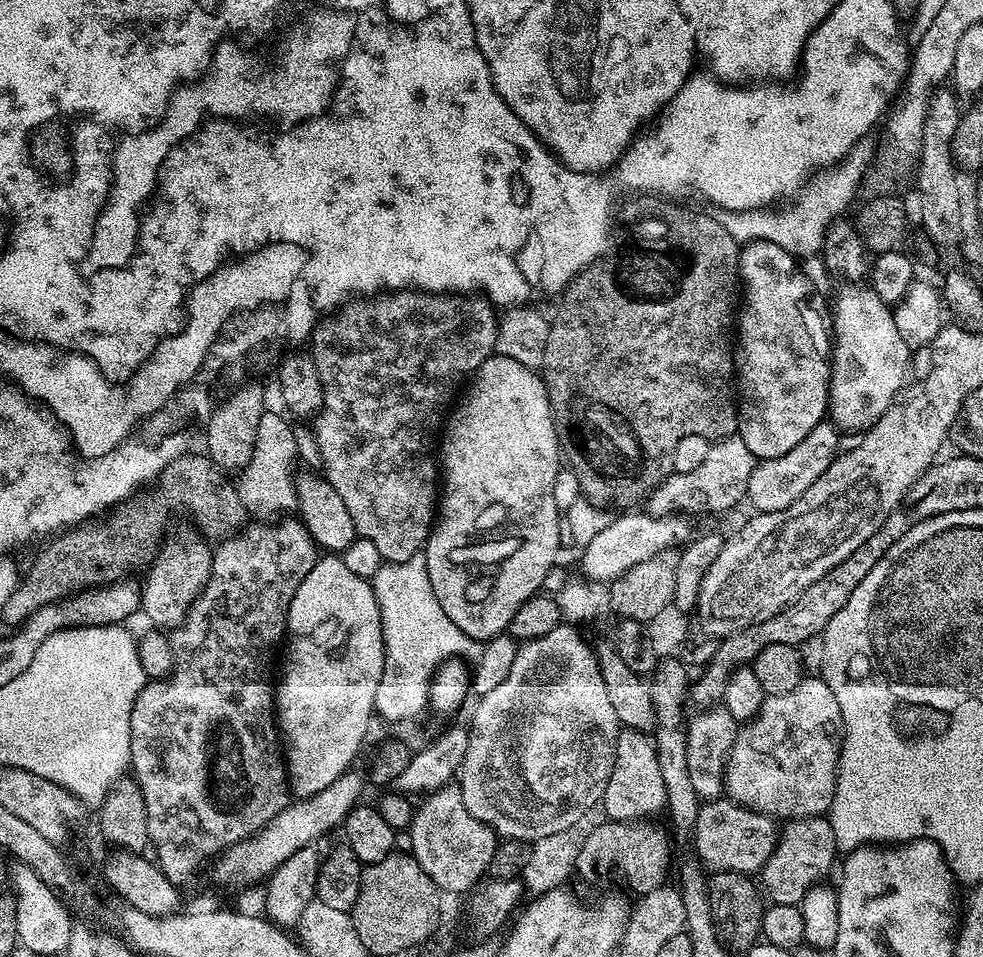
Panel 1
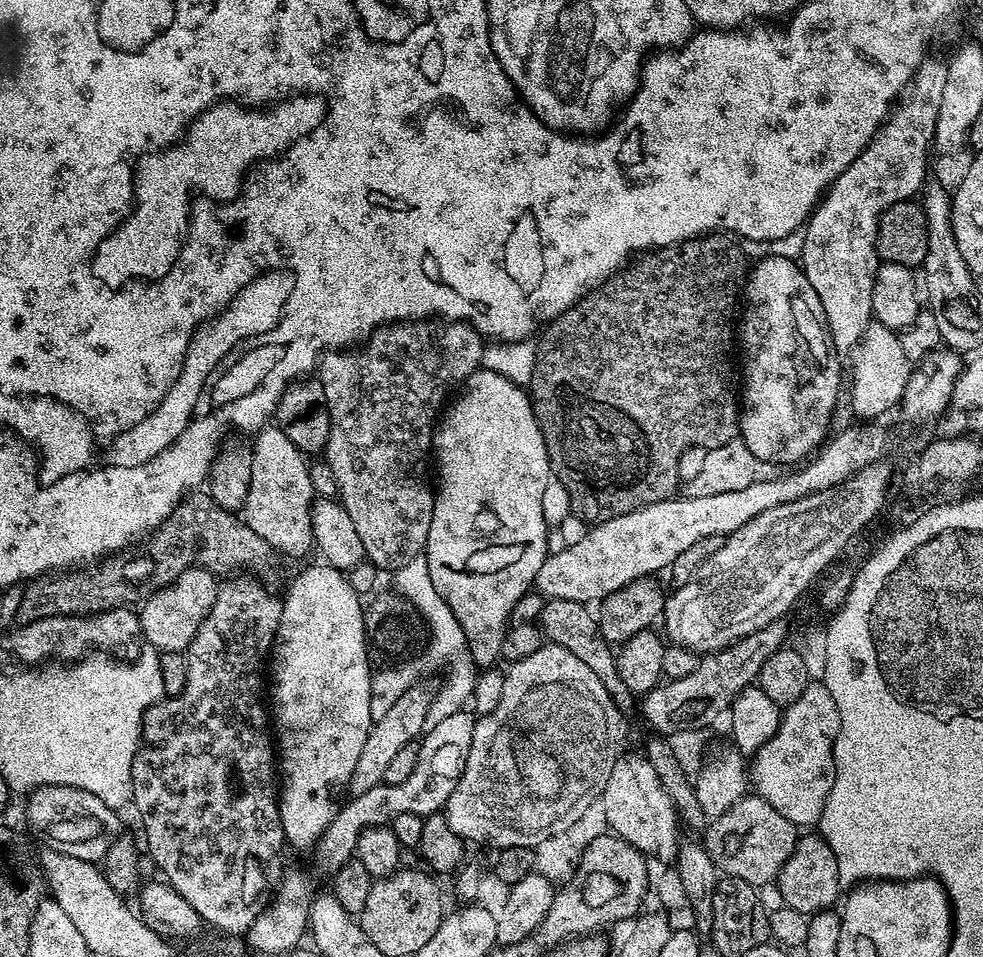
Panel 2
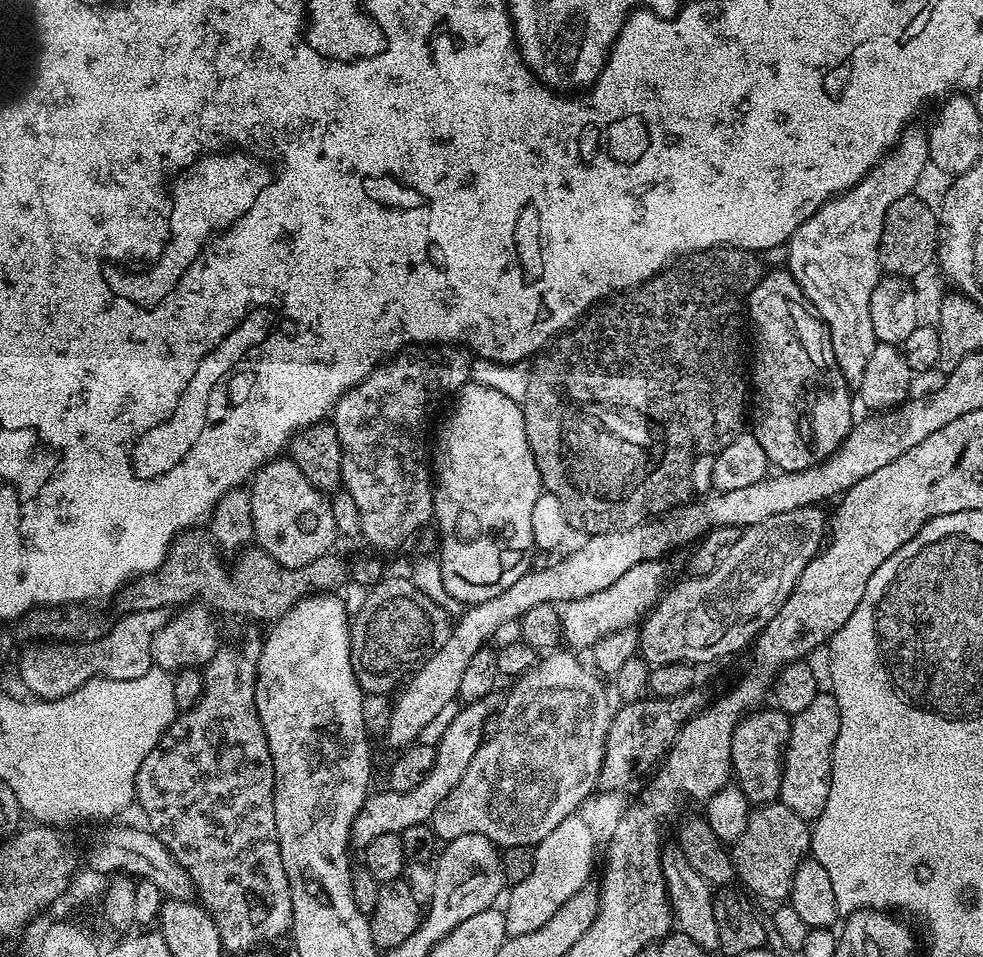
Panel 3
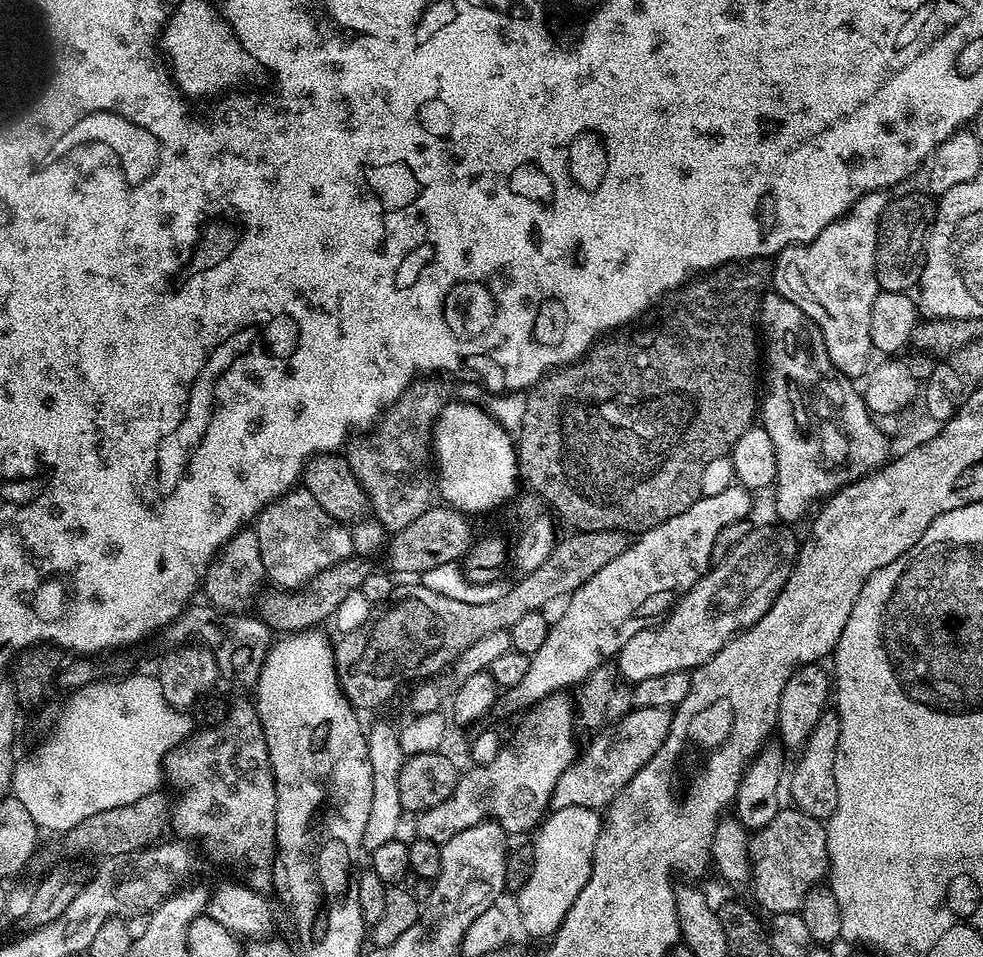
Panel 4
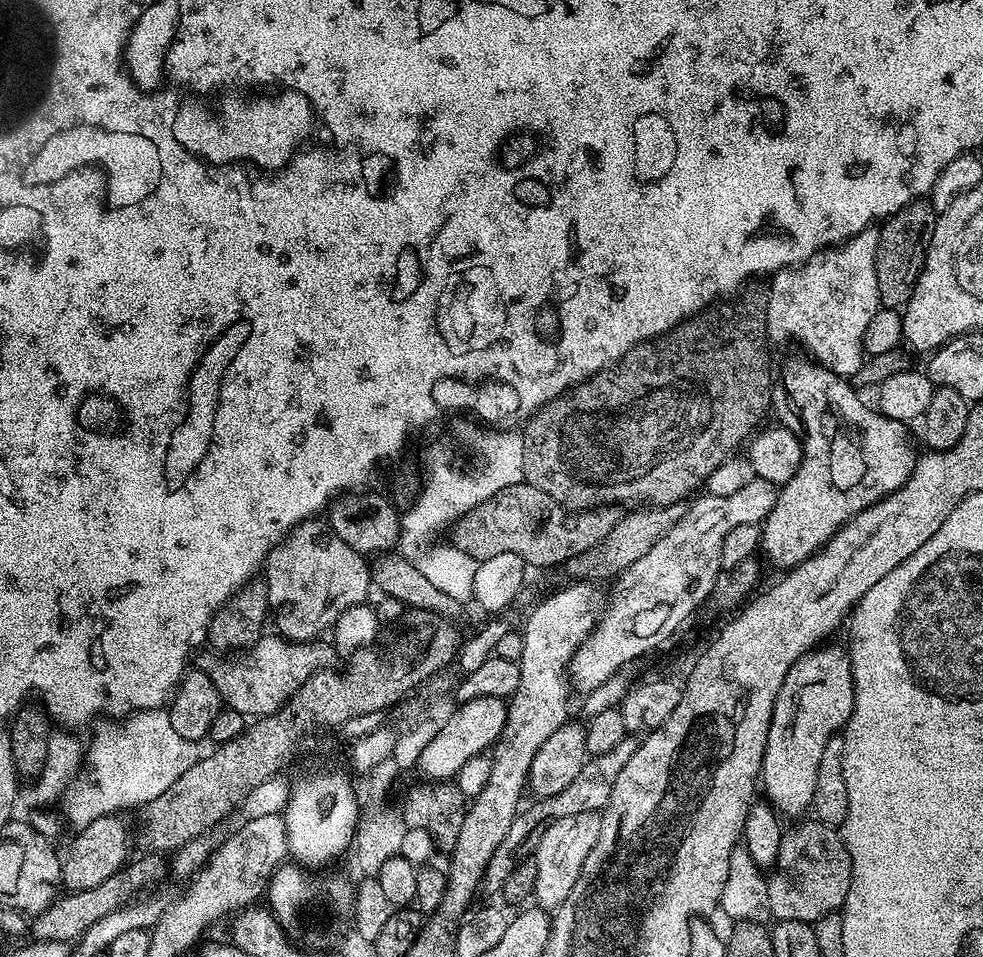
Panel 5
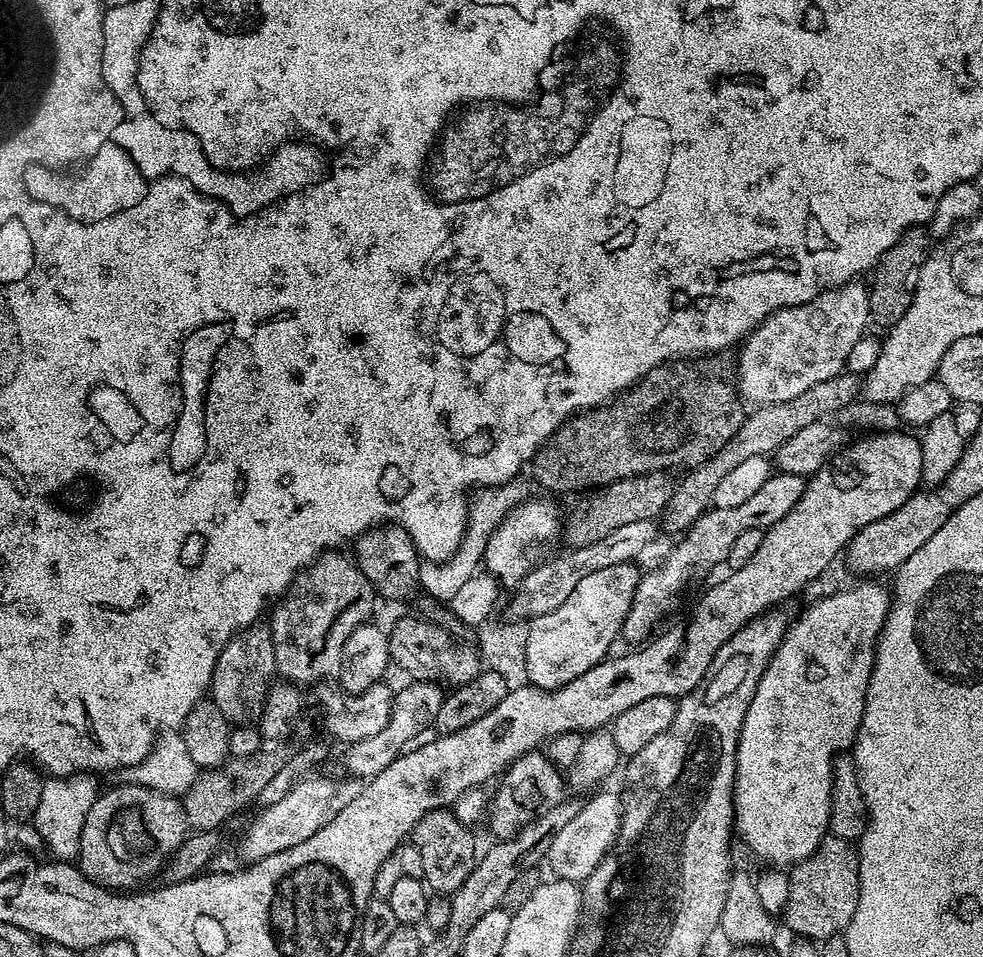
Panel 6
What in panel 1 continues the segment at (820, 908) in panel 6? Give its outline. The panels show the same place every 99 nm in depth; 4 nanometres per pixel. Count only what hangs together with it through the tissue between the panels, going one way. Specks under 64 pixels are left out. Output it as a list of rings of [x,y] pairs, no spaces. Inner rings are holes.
[[[731,798],[701,803],[696,828],[690,837],[691,843],[696,843],[695,859],[713,873],[759,873],[775,850],[778,835],[776,824],[777,821],[773,817],[744,804],[737,804]]]

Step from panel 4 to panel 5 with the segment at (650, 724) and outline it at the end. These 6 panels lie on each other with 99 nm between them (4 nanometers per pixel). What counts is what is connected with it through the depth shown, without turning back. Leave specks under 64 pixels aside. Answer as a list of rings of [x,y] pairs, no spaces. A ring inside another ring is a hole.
[[[626,738],[622,742],[618,742],[618,746],[614,746],[614,750],[592,756],[586,760],[582,770],[574,778],[574,782],[571,782],[566,789],[552,797],[537,799],[534,802],[536,804],[530,805],[528,809],[525,807],[523,810],[517,811],[514,822],[510,822],[510,830],[506,830],[506,838],[502,838],[502,842],[498,842],[498,850],[494,850],[494,854],[490,854],[490,862],[484,871],[483,891],[499,893],[500,887],[506,882],[506,874],[510,874],[510,870],[514,870],[514,866],[518,866],[535,853],[537,840],[540,839],[541,833],[556,819],[566,818],[567,815],[579,814],[583,811],[599,813],[603,810],[608,805],[614,778],[618,778],[618,774],[622,774],[622,766],[626,766],[626,762],[630,762],[636,745],[635,739]]]

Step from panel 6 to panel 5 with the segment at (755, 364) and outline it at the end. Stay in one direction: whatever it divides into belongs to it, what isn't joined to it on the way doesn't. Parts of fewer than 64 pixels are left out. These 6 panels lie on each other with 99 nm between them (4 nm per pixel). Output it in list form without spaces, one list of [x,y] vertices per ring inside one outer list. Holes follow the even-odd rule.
[[[875,227],[867,228],[852,240],[846,240],[839,246],[817,252],[799,266],[783,268],[781,272],[775,273],[766,292],[769,341],[776,345],[784,344],[787,340],[797,340],[808,351],[805,353],[817,364],[829,368],[831,372],[837,372],[842,377],[851,378],[866,359],[863,348],[866,326],[869,326],[870,320],[882,308],[876,273],[879,237],[880,233]]]

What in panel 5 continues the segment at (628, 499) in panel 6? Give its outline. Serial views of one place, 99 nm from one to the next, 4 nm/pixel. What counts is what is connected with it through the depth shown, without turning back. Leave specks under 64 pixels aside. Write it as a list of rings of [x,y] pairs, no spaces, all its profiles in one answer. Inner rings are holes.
[[[530,483],[515,484],[498,490],[486,502],[474,506],[474,510],[463,513],[456,524],[455,543],[470,554],[477,562],[486,558],[494,558],[494,554],[518,554],[525,565],[536,568],[556,568],[559,564],[567,565],[576,559],[578,554],[598,546],[614,530],[620,521],[622,512],[619,507],[605,506],[603,508],[586,508],[583,510],[565,510],[550,494],[542,494],[538,486]]]

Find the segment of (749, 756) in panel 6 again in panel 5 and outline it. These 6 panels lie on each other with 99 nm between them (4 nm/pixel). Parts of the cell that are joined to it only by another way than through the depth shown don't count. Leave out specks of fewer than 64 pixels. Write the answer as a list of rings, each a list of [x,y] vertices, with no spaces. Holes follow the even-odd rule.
[[[828,647],[813,648],[790,666],[770,718],[764,761],[760,767],[762,792],[768,795],[765,796],[767,803],[785,817],[800,818],[809,811],[818,782],[822,750],[826,750],[826,742],[848,723],[854,710],[850,658],[843,647]]]

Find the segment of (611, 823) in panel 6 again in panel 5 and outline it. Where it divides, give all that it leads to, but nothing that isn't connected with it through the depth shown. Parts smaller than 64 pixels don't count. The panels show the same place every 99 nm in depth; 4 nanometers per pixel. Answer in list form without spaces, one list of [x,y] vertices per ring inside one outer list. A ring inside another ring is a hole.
[[[592,811],[570,814],[566,818],[556,819],[541,833],[534,853],[538,873],[533,897],[539,907],[554,910],[565,900],[566,895],[570,894],[578,875],[581,874],[586,855],[590,854],[598,840],[598,831],[601,830],[600,817],[599,813]]]

